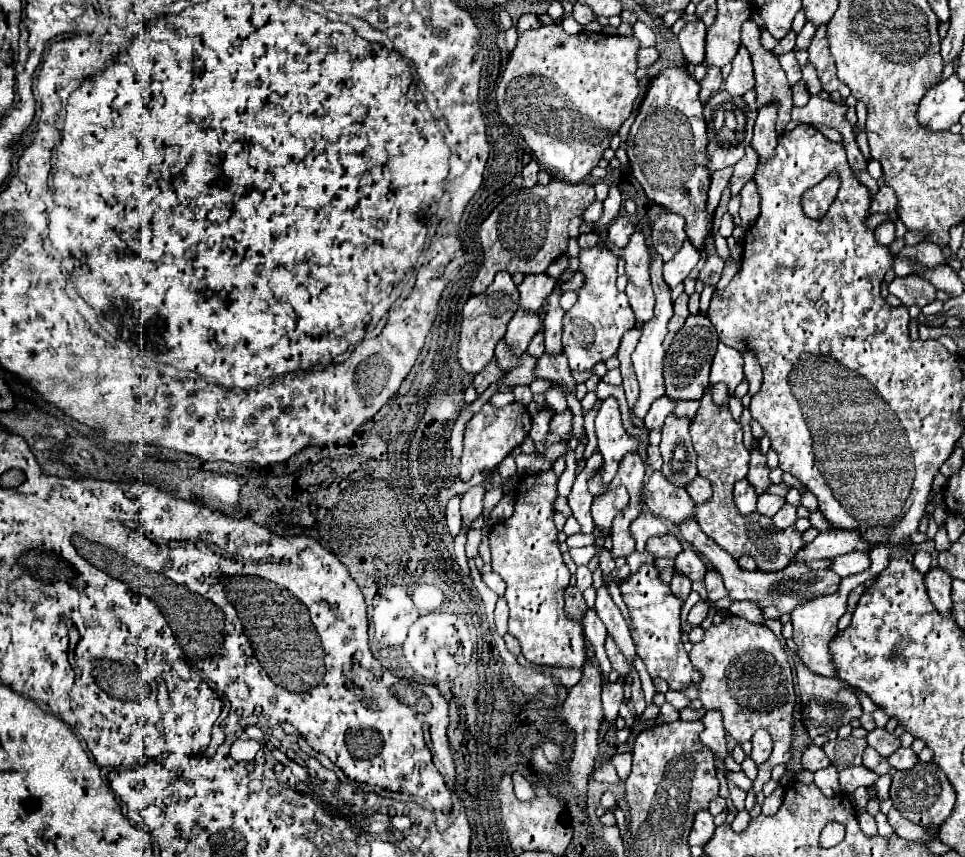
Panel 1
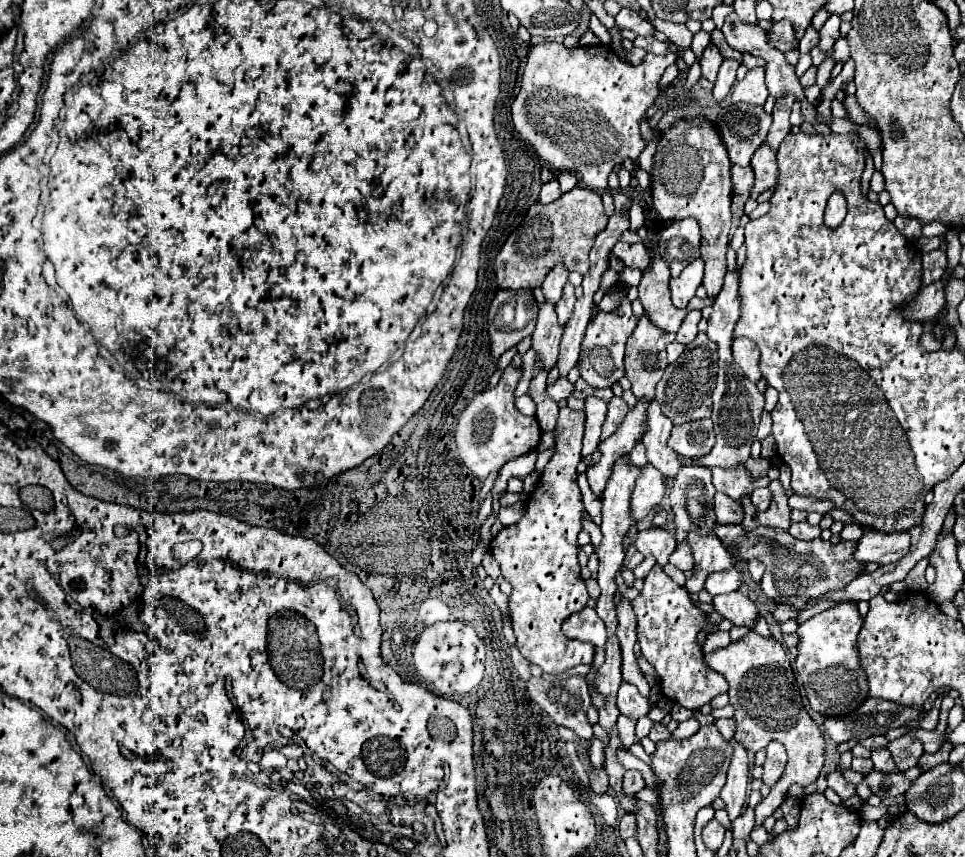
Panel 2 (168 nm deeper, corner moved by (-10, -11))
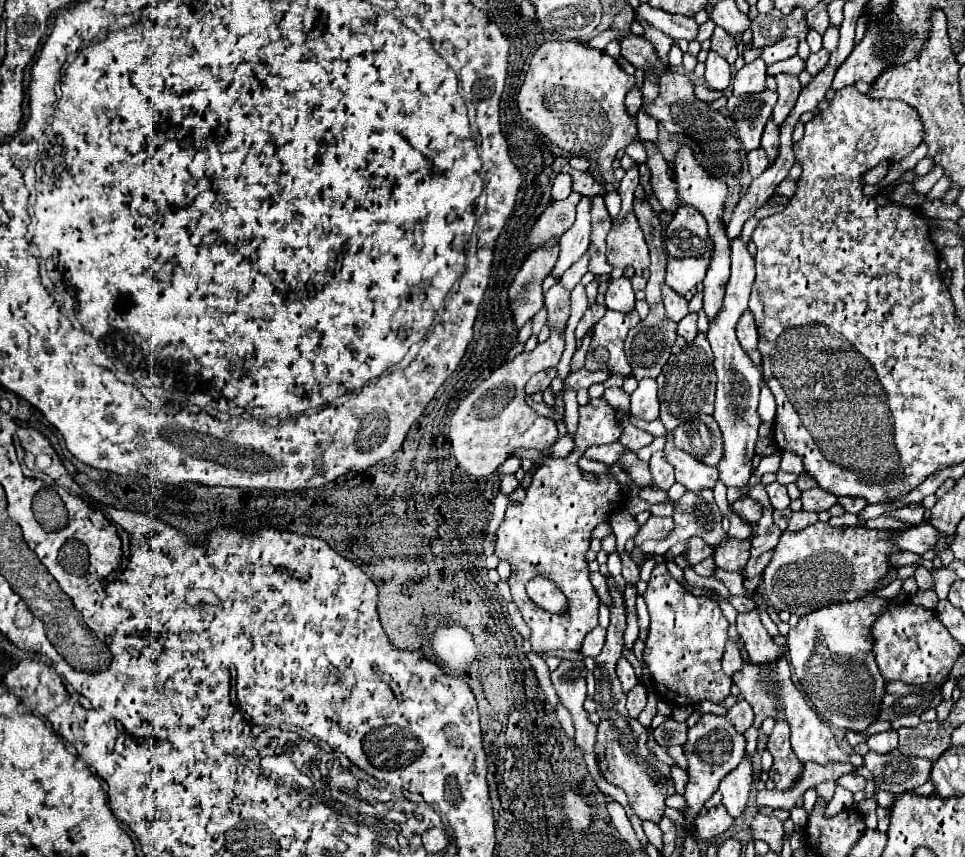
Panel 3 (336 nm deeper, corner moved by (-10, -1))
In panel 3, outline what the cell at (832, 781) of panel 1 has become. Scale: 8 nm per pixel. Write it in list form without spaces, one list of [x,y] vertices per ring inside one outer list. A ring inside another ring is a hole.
[[[826,781],[816,786],[817,796],[821,797],[829,803],[834,795],[837,783],[834,781]]]

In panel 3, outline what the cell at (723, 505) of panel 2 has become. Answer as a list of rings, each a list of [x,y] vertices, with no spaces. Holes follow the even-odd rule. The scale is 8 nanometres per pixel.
[[[742,497],[732,503],[732,511],[748,523],[756,523],[762,517],[762,507],[752,497]]]

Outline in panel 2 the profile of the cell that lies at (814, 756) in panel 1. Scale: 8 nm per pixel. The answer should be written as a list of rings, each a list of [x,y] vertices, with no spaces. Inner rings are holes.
[[[840,771],[828,775],[828,787],[832,787],[840,795],[840,799],[850,799],[856,795],[856,787]]]

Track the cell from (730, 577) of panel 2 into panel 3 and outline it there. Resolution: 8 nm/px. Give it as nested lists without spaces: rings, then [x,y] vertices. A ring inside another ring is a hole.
[[[770,551],[764,553],[764,555],[760,555],[758,559],[750,557],[748,563],[746,563],[746,567],[744,567],[744,573],[742,573],[742,575],[744,575],[746,579],[752,579],[752,577],[756,577],[756,575],[762,575],[762,571],[764,571],[764,567],[766,567],[768,561],[770,561]]]

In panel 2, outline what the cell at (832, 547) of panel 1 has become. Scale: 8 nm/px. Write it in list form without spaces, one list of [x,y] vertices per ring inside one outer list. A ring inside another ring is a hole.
[[[868,529],[862,539],[858,541],[858,547],[854,551],[854,557],[862,563],[894,563],[902,559],[908,553],[910,547],[910,535],[906,533],[882,533],[876,529]]]

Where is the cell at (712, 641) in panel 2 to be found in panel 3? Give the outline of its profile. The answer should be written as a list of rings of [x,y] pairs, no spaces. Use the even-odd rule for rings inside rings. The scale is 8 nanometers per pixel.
[[[728,639],[726,647],[724,647],[724,653],[722,653],[722,669],[724,669],[726,675],[732,675],[734,671],[738,671],[740,665],[742,665],[740,651],[738,651],[736,643],[732,639]]]

